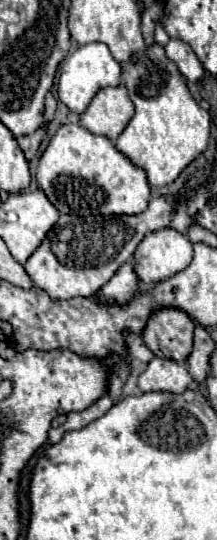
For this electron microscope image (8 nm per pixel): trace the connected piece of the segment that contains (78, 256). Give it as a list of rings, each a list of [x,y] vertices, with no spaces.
[[[152,197],[146,211],[138,215],[112,215],[112,217],[74,217],[62,215],[48,235],[56,235],[56,255],[52,251],[52,239],[46,237],[42,245],[24,263],[26,273],[38,289],[44,289],[52,299],[92,297],[102,285],[110,281],[116,269],[132,259],[138,243],[152,231],[168,227],[170,213],[180,205],[172,197]]]

